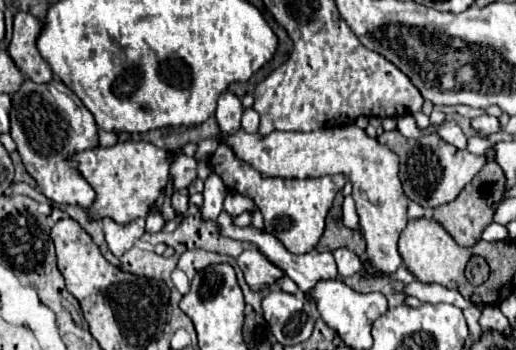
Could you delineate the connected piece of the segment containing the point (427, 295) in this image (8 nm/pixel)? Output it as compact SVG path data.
M411 282L405 290L409 296L415 296L421 302L429 302L429 304L439 304L439 302L447 302L447 304L455 304L457 308L465 310L469 306L477 306L479 310L483 310L483 304L473 304L471 300L463 298L459 290L451 290L445 288L441 284L425 284L425 282Z

